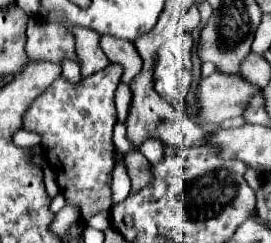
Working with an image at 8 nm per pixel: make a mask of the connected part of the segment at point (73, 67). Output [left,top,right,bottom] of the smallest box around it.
[61,60,83,84]

